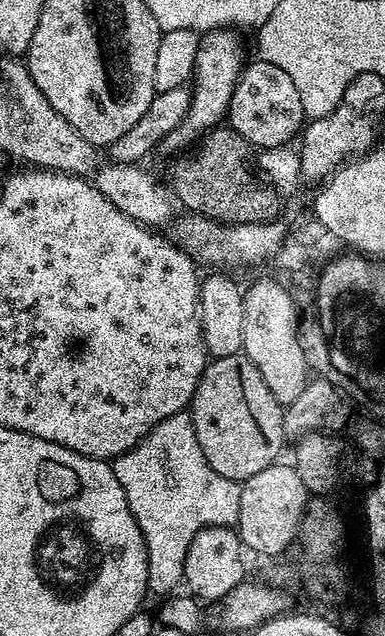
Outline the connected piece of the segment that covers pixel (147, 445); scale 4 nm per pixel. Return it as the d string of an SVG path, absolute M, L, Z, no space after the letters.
M188 410L176 411L159 421L136 447L112 460L111 466L115 477L119 477L127 505L145 542L149 591L160 597L168 596L182 586L185 553L195 533L204 527L236 524L241 492L238 480L219 477L219 473L207 465Z

